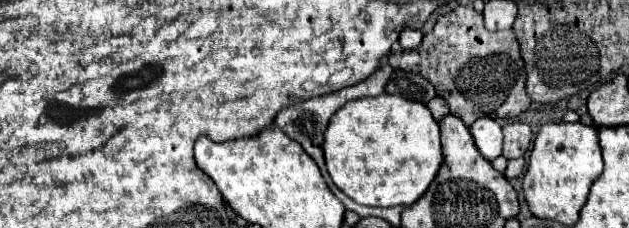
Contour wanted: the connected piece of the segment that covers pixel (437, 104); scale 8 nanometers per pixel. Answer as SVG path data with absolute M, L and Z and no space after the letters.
M435 96L431 102L427 102L427 108L431 110L431 114L433 114L435 120L441 120L445 114L449 114L447 102L443 102L443 98L439 98L439 96Z

